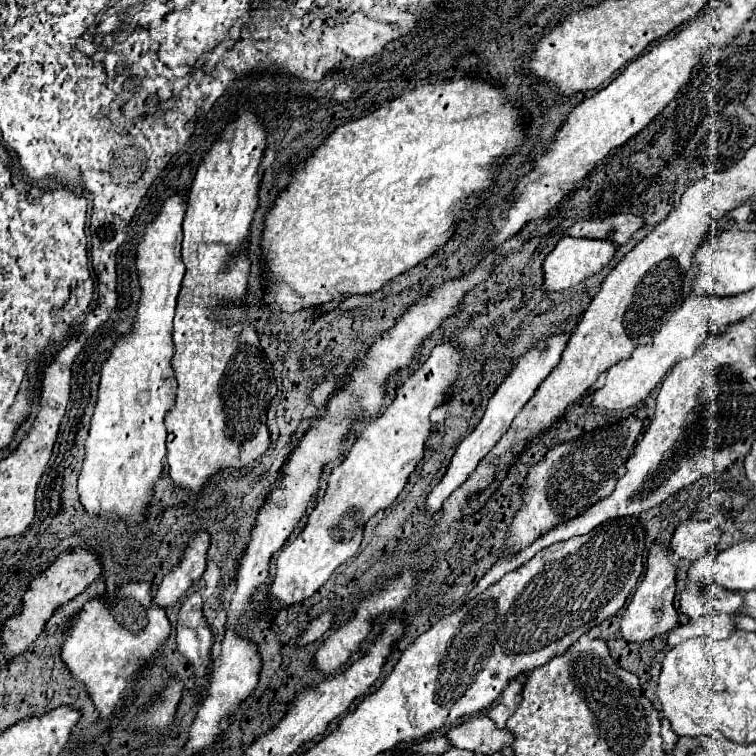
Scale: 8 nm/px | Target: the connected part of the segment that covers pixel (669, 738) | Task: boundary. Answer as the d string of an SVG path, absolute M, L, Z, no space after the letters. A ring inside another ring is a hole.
M667 718L661 720L661 738L663 738L663 748L665 748L665 752L669 752L671 746L673 746L673 742L675 742L675 738L679 738L679 736L671 730Z

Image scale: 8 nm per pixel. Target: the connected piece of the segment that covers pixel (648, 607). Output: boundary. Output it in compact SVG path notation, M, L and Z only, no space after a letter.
M653 544L649 556L647 556L647 566L645 574L633 594L631 604L627 606L623 620L621 620L621 634L629 642L645 642L651 640L653 636L667 634L671 628L677 626L677 610L673 608L673 596L675 596L675 564L671 562L671 548L669 544Z

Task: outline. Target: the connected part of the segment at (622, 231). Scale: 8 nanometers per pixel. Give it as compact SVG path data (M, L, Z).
M613 214L609 218L597 220L579 220L563 232L571 238L593 238L593 240L611 240L613 244L625 244L633 232L643 226L643 218L633 214Z

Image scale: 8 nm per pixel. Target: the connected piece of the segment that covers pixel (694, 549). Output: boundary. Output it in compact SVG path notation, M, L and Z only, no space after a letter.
M689 518L677 524L671 538L671 546L681 560L693 562L701 558L711 544L719 542L719 534L721 530L713 522Z

